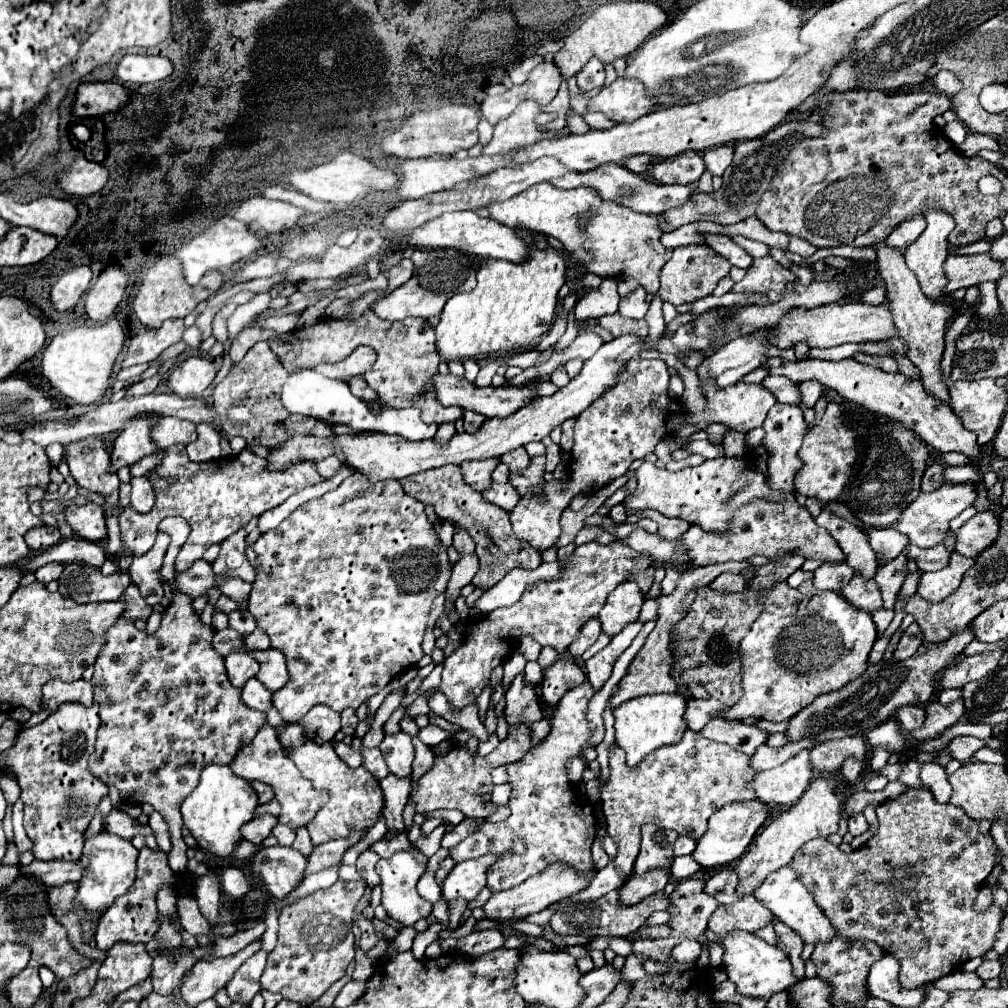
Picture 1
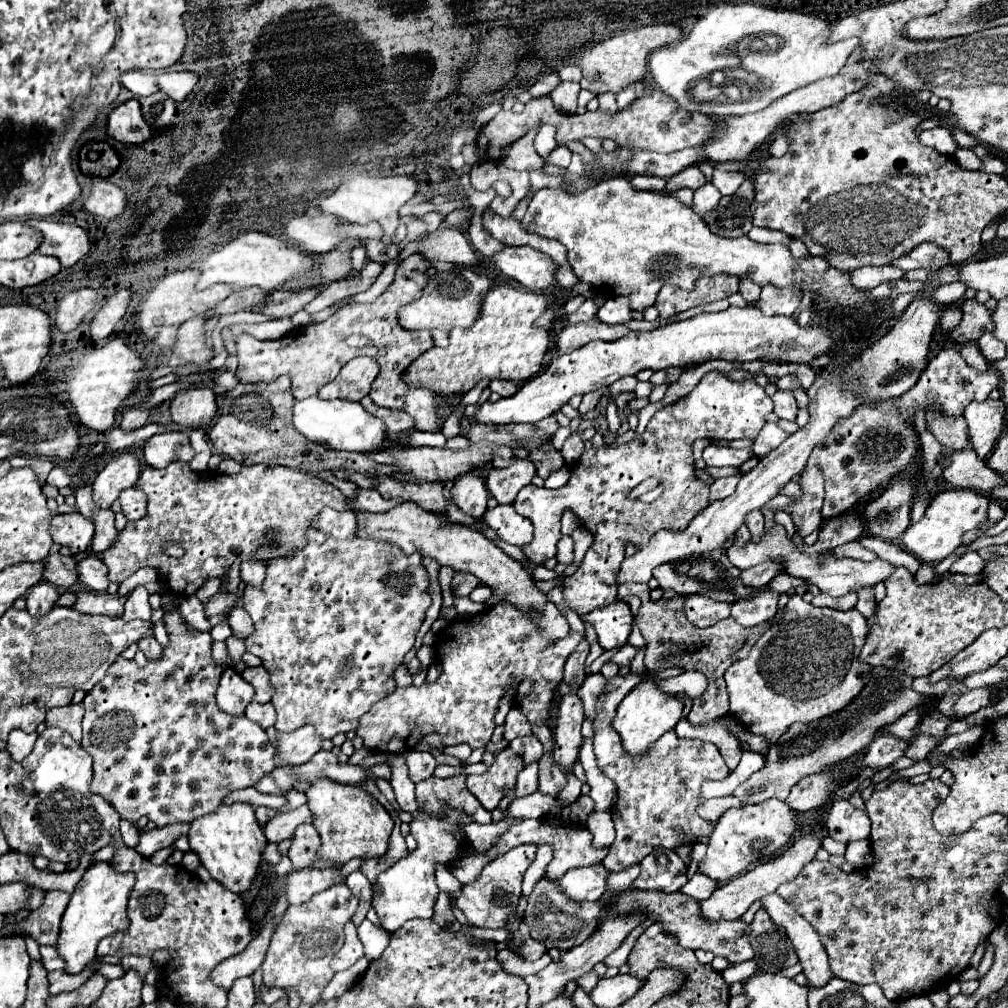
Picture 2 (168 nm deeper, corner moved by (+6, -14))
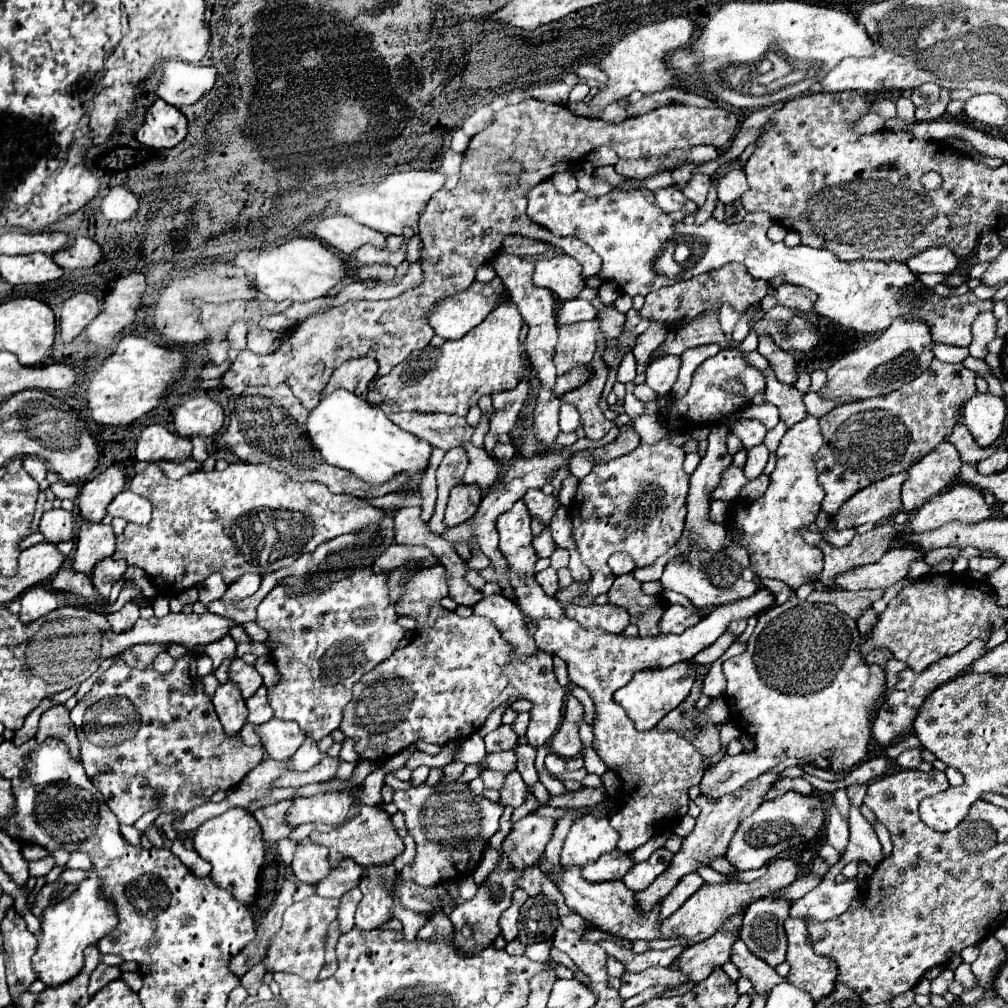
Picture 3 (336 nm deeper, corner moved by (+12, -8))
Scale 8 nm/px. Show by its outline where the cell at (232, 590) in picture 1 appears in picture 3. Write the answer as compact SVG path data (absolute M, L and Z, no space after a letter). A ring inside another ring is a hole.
M245 623L243 625L245 627L245 631L247 631L247 635L253 639L253 641L257 641L257 643L263 643L263 641L267 641L267 633L257 625L257 623Z

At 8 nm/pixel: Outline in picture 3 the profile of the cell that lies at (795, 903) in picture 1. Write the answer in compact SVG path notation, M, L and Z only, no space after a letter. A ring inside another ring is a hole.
M787 919L783 927L789 939L787 963L791 965L787 981L807 991L817 1003L833 993L837 981L837 965L829 957L817 955L813 951L807 927L801 919Z

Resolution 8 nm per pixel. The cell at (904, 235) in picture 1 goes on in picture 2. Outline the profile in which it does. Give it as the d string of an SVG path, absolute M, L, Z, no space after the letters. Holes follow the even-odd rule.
M921 243L919 247L911 249L907 255L901 255L901 257L893 259L891 265L899 267L903 271L909 271L909 269L937 271L937 269L949 265L949 255L945 253L945 249L935 247L933 243Z

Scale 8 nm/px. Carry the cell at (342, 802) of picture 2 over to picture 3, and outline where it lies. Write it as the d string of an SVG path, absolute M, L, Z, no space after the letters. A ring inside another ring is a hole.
M363 805L361 813L355 819L351 819L349 823L333 829L329 833L313 831L309 835L309 839L319 843L319 845L325 845L329 849L331 865L337 865L339 861L343 861L343 857L349 857L355 863L365 865L365 867L367 865L387 865L387 861L393 861L405 849L403 839L399 839L393 831L389 815L383 813L379 807L367 807L367 805Z

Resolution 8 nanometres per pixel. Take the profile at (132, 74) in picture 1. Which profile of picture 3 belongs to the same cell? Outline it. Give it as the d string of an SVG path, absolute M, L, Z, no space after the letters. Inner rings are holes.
M167 61L161 71L163 77L157 85L157 95L175 107L197 103L213 89L219 77L215 67L201 67L181 61Z

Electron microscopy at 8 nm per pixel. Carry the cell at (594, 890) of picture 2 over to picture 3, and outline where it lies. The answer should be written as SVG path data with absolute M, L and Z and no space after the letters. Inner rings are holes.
M619 849L599 857L595 863L589 863L583 867L583 877L587 881L613 881L623 879L633 869L633 853L619 853Z

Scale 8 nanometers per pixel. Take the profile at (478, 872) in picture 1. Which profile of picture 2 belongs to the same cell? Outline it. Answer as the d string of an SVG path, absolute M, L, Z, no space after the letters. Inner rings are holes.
M533 845L513 847L511 851L507 851L507 855L497 857L495 861L487 863L483 867L481 875L473 883L463 885L461 893L455 895L455 905L467 915L469 925L487 927L487 929L499 929L499 927L505 925L505 919L507 919L509 911L513 911L519 903L521 881L523 881L523 875L527 871L527 867L535 859L535 851L537 851L537 847L533 847Z

